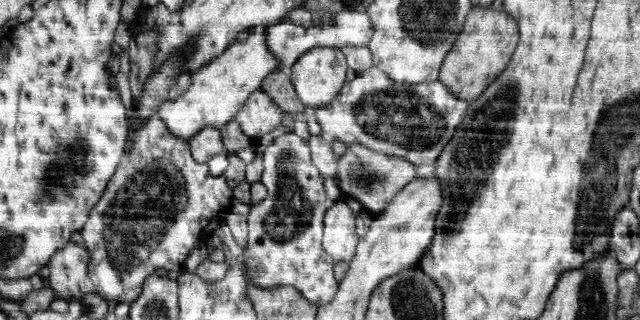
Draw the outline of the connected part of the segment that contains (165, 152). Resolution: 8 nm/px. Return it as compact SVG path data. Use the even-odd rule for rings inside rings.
M157 115L146 121L142 129L137 130L133 137L134 145L130 153L121 158L119 167L115 170L113 177L109 180L104 194L100 197L99 203L93 207L89 219L85 222L83 229L80 231L85 247L91 255L91 262L88 263L88 277L93 283L94 292L101 295L107 301L118 301L118 303L131 303L141 295L145 278L154 273L155 269L166 269L173 271L183 271L185 269L185 260L191 249L206 246L209 235L220 225L225 223L226 216L232 211L233 194L231 188L227 186L224 174L221 176L211 176L207 163L197 163L193 159L190 143L181 140L181 137L171 136L169 134L168 124L161 120Z

